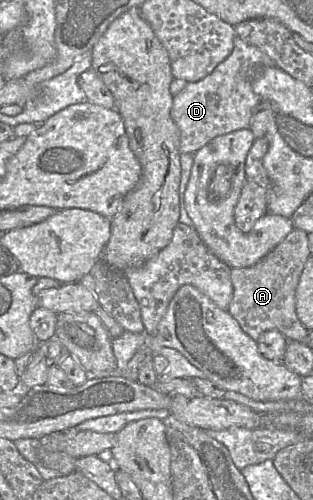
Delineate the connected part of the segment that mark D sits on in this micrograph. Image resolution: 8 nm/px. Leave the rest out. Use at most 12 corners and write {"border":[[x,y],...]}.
{"border":[[236,36],[211,74],[173,97],[180,152],[248,129],[252,83],[275,66]]}

